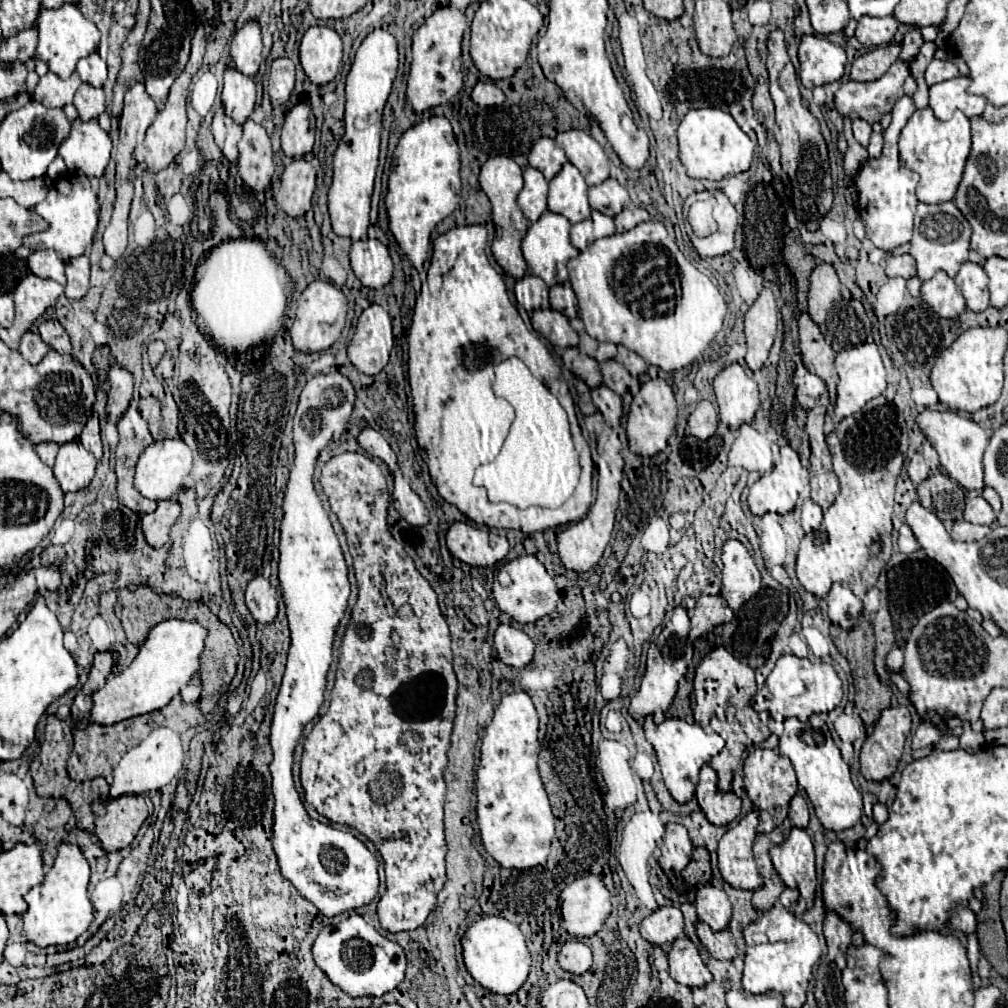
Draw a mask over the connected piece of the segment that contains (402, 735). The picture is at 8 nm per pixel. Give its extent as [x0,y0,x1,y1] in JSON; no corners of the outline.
[300,452,458,932]

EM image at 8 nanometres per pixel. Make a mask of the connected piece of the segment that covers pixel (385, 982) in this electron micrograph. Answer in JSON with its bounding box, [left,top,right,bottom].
[314,914,406,998]

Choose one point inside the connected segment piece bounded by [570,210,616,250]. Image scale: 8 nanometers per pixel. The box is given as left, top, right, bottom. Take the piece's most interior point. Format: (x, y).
(582, 234)

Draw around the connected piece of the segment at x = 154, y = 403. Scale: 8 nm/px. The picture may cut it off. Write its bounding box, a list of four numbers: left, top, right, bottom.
[138,396,162,438]

